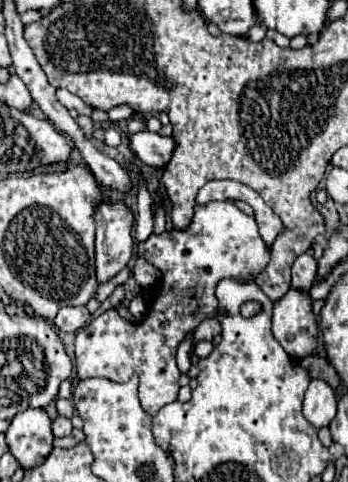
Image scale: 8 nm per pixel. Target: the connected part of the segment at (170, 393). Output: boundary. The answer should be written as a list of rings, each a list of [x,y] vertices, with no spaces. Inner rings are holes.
[[[209,201],[205,205],[195,205],[195,215],[187,229],[179,231],[163,231],[163,233],[151,233],[147,241],[137,243],[137,253],[145,257],[151,265],[155,265],[161,271],[161,289],[151,305],[147,317],[141,323],[131,323],[123,319],[117,309],[107,309],[105,313],[97,315],[91,323],[87,323],[83,329],[77,331],[75,341],[75,365],[81,379],[85,377],[105,377],[111,381],[123,381],[123,375],[137,373],[139,375],[139,399],[141,407],[155,415],[163,405],[177,399],[179,391],[179,369],[177,369],[177,347],[189,333],[197,329],[197,325],[205,319],[213,319],[219,313],[219,301],[215,297],[215,287],[221,279],[237,279],[237,281],[253,281],[255,275],[259,275],[267,261],[271,259],[271,249],[259,235],[259,227],[253,215],[245,215],[241,209],[237,209],[229,201]]]

